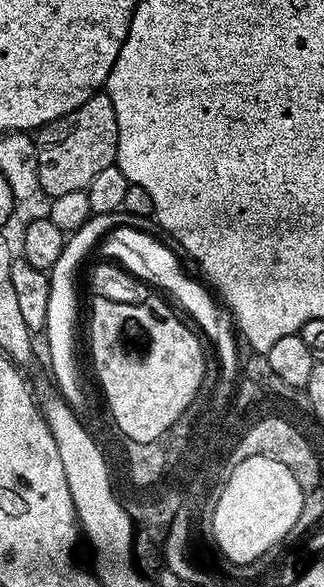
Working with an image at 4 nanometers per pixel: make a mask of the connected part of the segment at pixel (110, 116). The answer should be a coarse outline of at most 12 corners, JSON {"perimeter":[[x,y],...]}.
{"perimeter":[[106,94],[34,136],[50,197],[83,192],[116,163]]}

